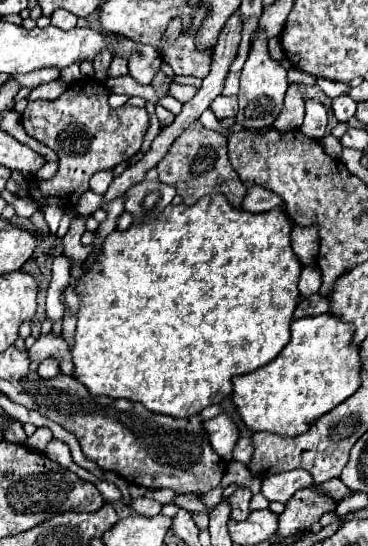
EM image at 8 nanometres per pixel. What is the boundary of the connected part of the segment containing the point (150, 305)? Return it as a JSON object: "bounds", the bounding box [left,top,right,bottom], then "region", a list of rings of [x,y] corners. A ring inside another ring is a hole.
{"bounds":[71,194,301,418],"region":[[[213,194],[201,198],[193,206],[185,204],[169,204],[157,218],[143,218],[141,222],[133,222],[125,232],[111,232],[103,244],[95,262],[89,266],[83,280],[75,286],[75,292],[81,296],[79,312],[77,312],[77,330],[75,344],[71,348],[73,358],[73,374],[75,378],[93,394],[93,396],[109,396],[113,400],[125,398],[131,402],[141,402],[147,410],[157,414],[167,414],[173,418],[187,418],[199,414],[203,408],[211,404],[219,404],[223,398],[231,394],[231,378],[239,374],[253,372],[265,364],[269,364],[289,342],[289,326],[293,322],[293,310],[299,304],[299,274],[301,264],[291,250],[291,232],[293,224],[283,210],[269,210],[267,214],[251,214],[245,210],[233,208],[221,194]]]}

